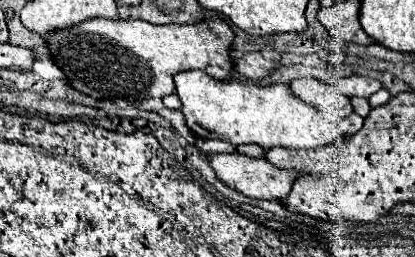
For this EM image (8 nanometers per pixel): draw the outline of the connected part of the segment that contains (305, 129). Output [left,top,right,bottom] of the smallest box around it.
[174,71,342,149]

